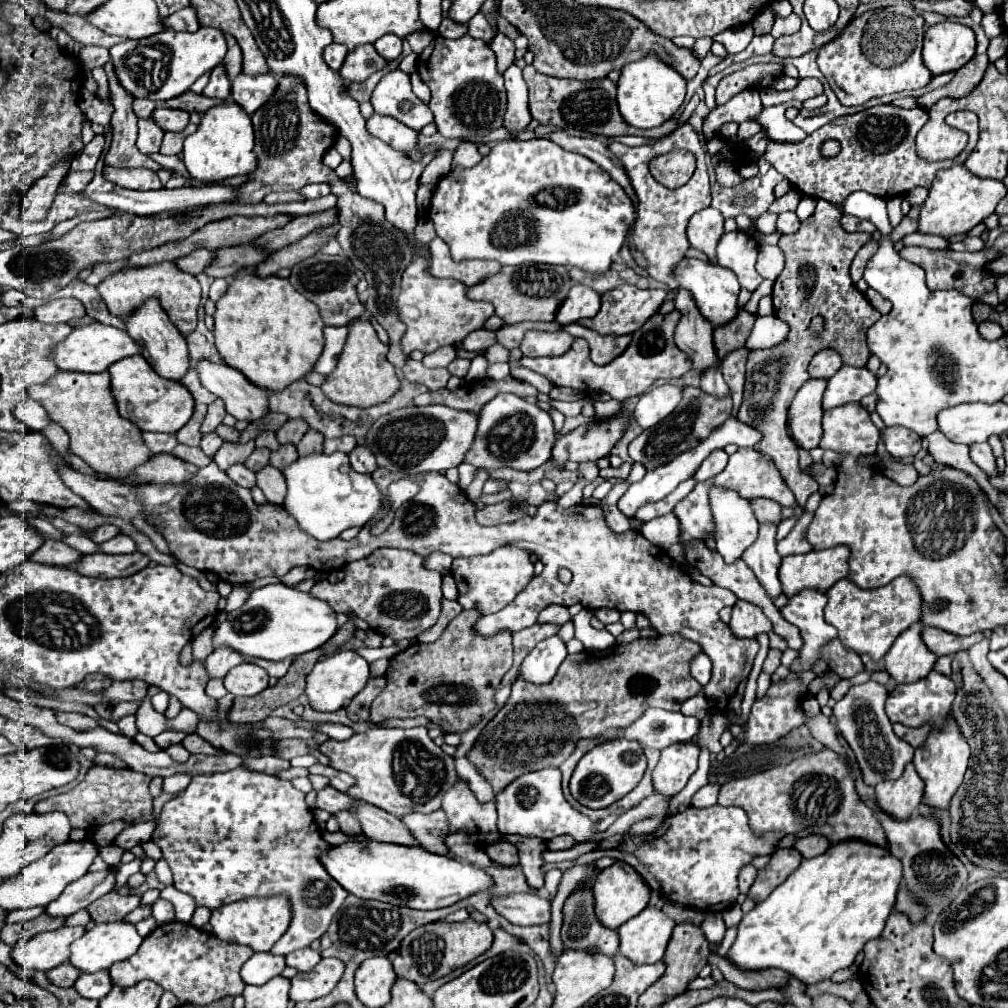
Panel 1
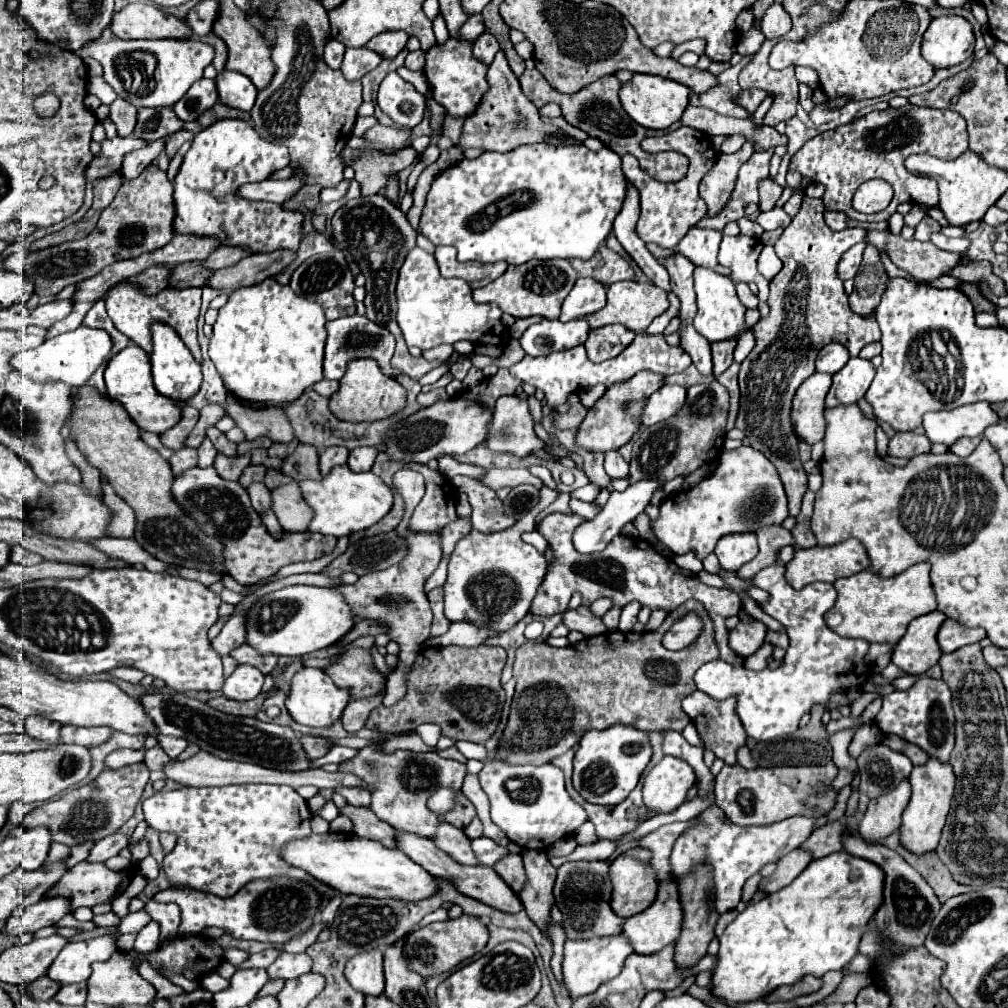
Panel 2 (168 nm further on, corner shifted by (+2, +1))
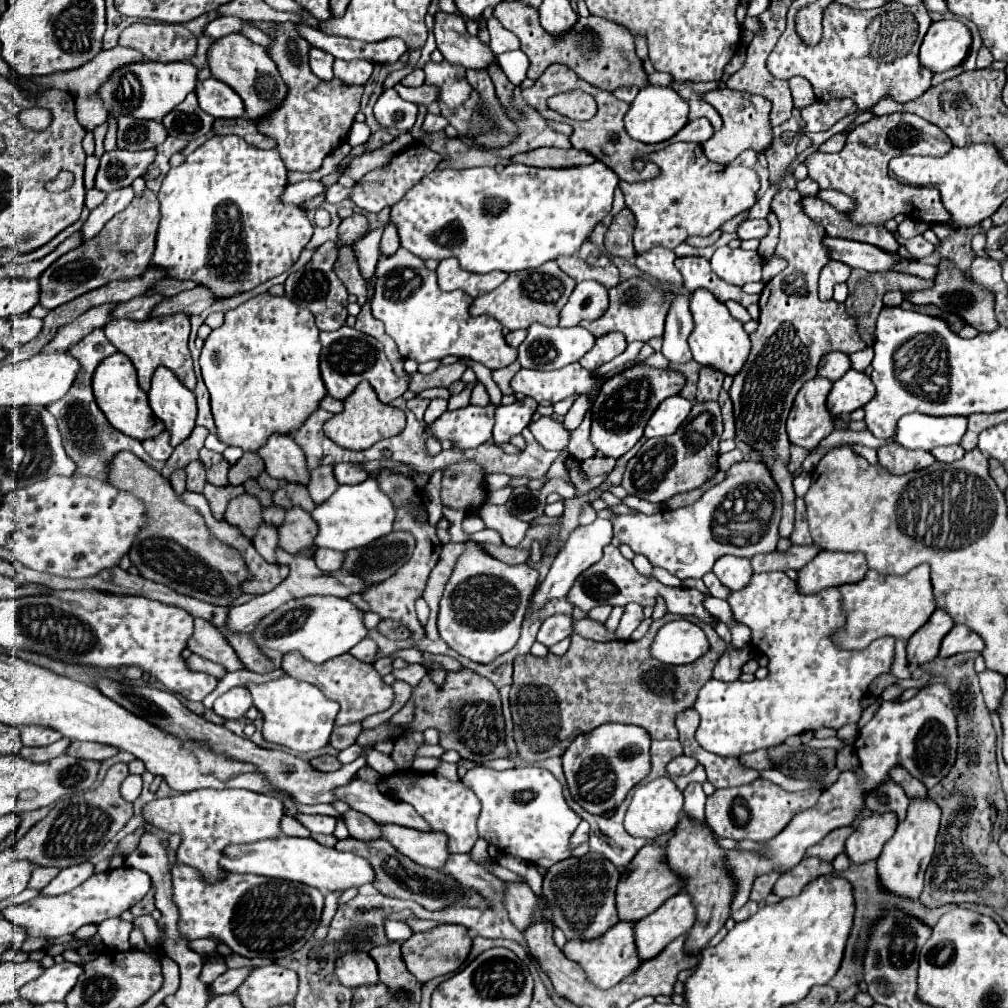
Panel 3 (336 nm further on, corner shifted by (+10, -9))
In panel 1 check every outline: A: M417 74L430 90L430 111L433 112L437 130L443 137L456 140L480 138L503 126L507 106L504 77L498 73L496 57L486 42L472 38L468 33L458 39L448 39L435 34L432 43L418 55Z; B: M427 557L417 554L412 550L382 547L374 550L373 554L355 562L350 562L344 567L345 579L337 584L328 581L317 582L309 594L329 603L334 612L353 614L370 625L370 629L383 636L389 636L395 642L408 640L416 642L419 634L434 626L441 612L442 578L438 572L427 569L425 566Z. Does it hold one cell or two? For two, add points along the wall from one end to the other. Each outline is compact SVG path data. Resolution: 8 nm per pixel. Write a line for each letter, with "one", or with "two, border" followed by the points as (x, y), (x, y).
A: one
B: one

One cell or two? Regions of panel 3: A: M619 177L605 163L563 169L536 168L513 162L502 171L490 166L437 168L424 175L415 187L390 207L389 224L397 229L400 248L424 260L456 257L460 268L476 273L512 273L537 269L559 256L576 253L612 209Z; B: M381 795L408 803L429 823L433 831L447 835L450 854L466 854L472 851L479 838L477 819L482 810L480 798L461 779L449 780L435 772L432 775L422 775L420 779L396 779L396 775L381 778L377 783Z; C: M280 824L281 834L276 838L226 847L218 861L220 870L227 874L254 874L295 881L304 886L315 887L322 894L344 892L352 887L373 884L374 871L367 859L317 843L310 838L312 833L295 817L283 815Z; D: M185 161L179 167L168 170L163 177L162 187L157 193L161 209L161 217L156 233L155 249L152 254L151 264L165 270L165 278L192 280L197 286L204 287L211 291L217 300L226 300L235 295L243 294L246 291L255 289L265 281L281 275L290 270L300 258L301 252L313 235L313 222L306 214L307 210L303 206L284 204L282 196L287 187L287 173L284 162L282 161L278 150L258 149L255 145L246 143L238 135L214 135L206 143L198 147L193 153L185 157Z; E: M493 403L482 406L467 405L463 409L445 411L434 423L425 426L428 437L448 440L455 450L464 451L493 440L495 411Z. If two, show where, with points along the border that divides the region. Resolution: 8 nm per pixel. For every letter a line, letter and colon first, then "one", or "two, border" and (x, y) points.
A: one
B: one
C: two, border (281, 833), (301, 838), (309, 837)
D: one
E: one

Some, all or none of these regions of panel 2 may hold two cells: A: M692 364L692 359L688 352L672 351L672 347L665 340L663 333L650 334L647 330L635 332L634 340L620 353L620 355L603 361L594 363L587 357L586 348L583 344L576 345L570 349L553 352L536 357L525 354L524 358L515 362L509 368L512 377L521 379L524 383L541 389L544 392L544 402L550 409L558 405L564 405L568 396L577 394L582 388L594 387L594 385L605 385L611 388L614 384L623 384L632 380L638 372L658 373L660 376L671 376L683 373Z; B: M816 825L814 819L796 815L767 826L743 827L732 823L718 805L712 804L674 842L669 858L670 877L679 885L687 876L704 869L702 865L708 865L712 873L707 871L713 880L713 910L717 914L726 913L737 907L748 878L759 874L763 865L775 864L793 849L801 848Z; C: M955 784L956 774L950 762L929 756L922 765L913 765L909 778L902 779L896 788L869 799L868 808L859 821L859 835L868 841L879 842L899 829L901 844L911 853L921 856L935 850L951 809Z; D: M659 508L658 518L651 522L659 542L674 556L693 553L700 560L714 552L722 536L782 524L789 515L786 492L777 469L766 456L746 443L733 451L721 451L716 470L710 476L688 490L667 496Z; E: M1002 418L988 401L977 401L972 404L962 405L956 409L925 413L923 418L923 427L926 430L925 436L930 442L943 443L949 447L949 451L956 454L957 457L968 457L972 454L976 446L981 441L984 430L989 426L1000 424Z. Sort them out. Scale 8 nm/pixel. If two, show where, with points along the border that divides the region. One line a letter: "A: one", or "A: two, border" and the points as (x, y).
A: one
B: one
C: two, border (909, 778), (910, 798), (901, 814), (899, 828)
D: one
E: two, border (980, 438), (961, 436), (949, 448)

